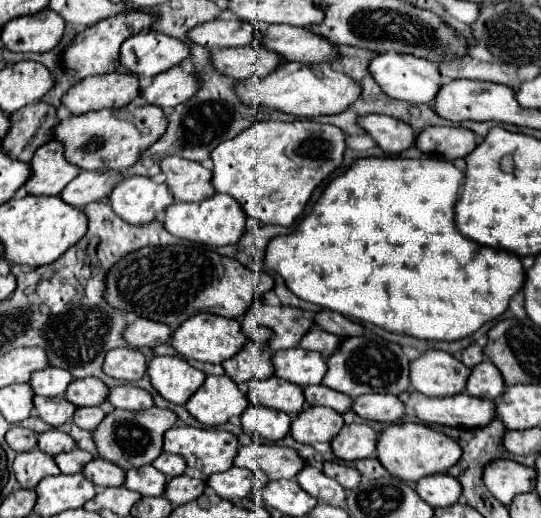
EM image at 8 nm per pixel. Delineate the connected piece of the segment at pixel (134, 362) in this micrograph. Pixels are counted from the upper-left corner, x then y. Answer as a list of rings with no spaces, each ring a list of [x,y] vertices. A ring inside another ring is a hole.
[[[131,347],[111,349],[105,357],[103,371],[115,379],[137,381],[147,373],[147,357],[139,349]]]

